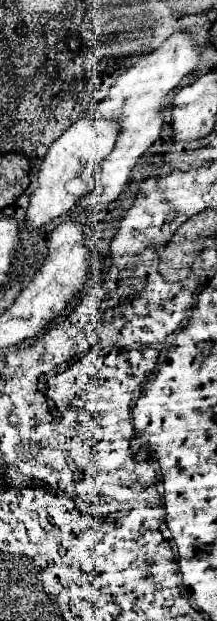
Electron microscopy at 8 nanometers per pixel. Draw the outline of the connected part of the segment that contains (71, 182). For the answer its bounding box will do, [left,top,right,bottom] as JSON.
[27,113,119,227]

